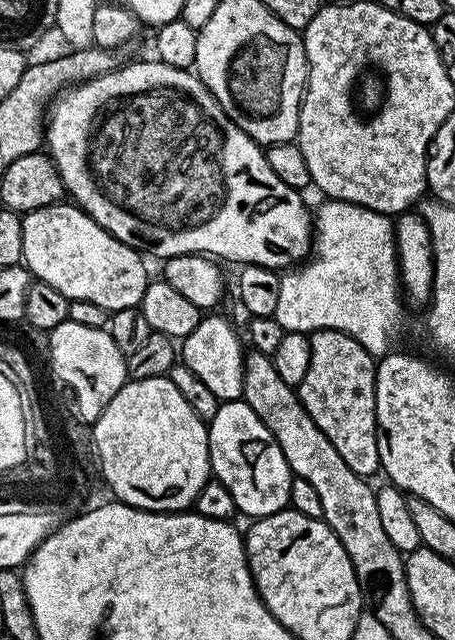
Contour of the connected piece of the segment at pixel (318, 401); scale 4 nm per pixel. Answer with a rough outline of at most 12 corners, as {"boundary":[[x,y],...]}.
{"boundary":[[309,335],[296,387],[344,464],[378,474],[375,355]]}

